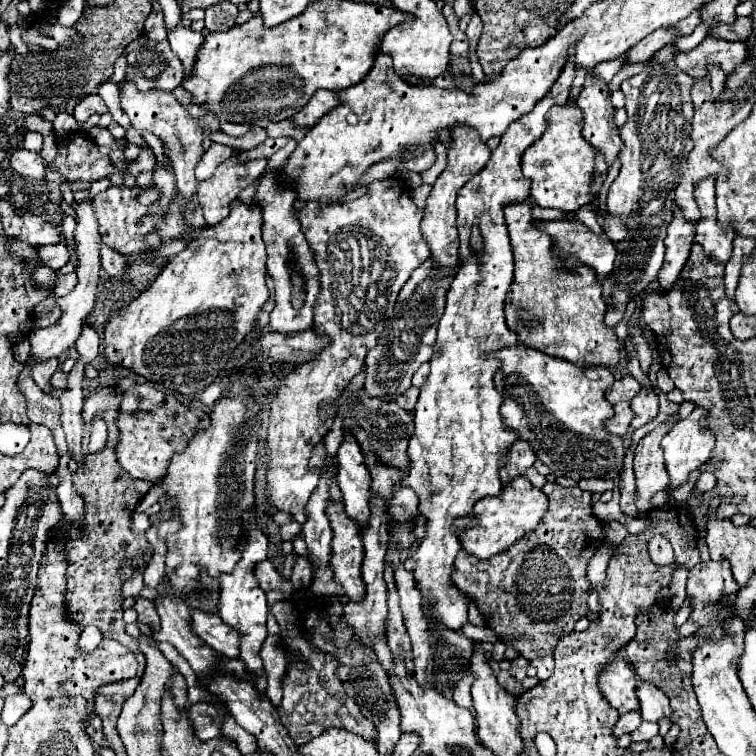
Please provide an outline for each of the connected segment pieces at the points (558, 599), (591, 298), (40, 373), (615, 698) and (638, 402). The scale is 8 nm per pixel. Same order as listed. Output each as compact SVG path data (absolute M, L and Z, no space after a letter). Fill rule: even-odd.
M547 483L543 491L549 497L549 509L533 533L527 533L517 545L505 549L489 561L481 561L461 549L453 563L453 583L471 593L495 635L513 645L537 669L537 677L549 679L553 673L553 649L557 641L573 631L573 623L589 613L587 563L605 543L603 525L591 513L591 493L579 487L561 487Z
M527 197L525 201L509 203L503 209L515 257L515 277L511 285L513 303L505 305L509 329L521 337L523 345L567 359L577 367L613 367L619 361L619 343L615 331L603 325L605 303L601 297L601 285L597 285L597 275L581 263L575 271L567 271L553 257L551 237L535 227L531 207L533 201ZM521 311L523 321L517 321Z
M49 359L49 361L43 361L43 363L33 365L35 383L37 383L37 387L39 387L43 393L51 393L51 391L53 391L51 375L57 371L57 367L59 367L59 359Z
M613 659L613 663L607 665L607 669L601 673L599 687L605 699L619 711L619 715L641 709L639 699L635 695L637 679L625 661Z
M641 387L637 397L631 401L631 409L635 413L635 417L631 421L631 429L635 431L657 417L657 409L659 409L657 395L649 387Z

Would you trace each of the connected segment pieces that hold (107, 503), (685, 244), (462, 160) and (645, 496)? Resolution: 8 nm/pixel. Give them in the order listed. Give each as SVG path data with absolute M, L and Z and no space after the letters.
M101 387L95 395L87 397L83 417L93 419L101 417L107 423L109 437L105 443L105 449L97 453L85 453L87 463L85 467L79 467L73 475L75 489L81 489L85 497L85 533L77 533L71 525L65 527L67 537L67 555L69 555L69 569L67 569L67 611L69 617L75 621L75 625L97 625L107 639L115 639L127 649L131 649L135 655L141 655L137 639L129 637L125 633L125 621L123 621L123 581L119 575L121 561L131 561L133 571L149 563L153 555L153 547L147 543L145 537L137 537L131 533L131 513L135 511L137 503L145 497L145 493L153 487L149 481L133 479L121 465L117 465L115 457L115 445L117 445L117 409L121 403L123 393L117 393L113 387Z
M675 209L673 221L667 227L665 263L659 271L661 289L667 289L667 285L673 285L673 281L679 277L679 273L689 257L693 239L695 239L695 223L687 217L683 217L683 213L679 209Z
M463 123L455 125L451 129L447 165L433 185L433 191L425 205L425 217L420 225L423 237L431 249L431 255L435 257L435 269L453 269L453 265L457 265L457 261L459 261L459 233L457 233L457 225L455 225L455 219L457 219L455 199L457 199L459 189L487 165L489 157L491 157L491 149L485 141L481 141L481 137L475 133L475 129L471 129L469 125L463 125Z
M667 417L657 429L645 435L635 449L635 479L637 479L637 507L641 509L641 517L651 509L651 497L659 491L671 487L669 473L663 461L661 439L669 433L669 429L677 423L677 417Z

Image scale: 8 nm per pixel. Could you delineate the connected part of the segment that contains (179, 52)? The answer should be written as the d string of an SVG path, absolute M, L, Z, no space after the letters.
M183 25L167 29L167 33L169 33L167 39L171 43L171 51L181 59L185 71L189 73L195 61L195 53L203 41L203 33L197 33L191 27L183 27Z

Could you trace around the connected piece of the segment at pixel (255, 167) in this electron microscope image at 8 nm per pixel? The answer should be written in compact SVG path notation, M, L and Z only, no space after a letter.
M233 155L229 161L217 167L213 177L199 183L197 201L203 207L207 223L219 223L229 215L231 203L239 193L249 187L267 167L267 159L249 161L245 165L237 163L239 155Z

